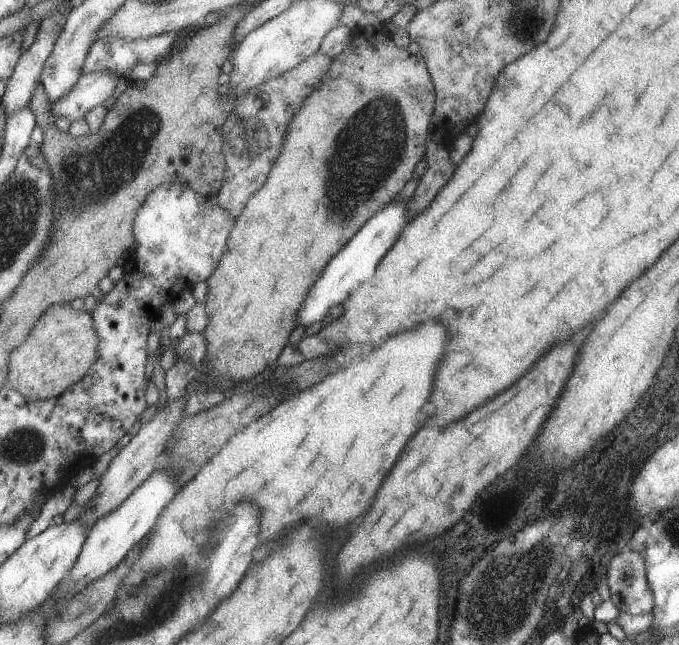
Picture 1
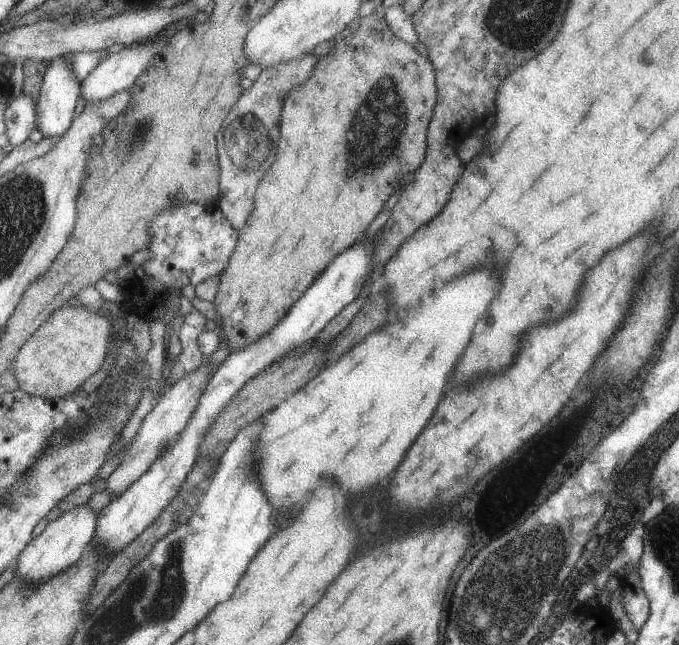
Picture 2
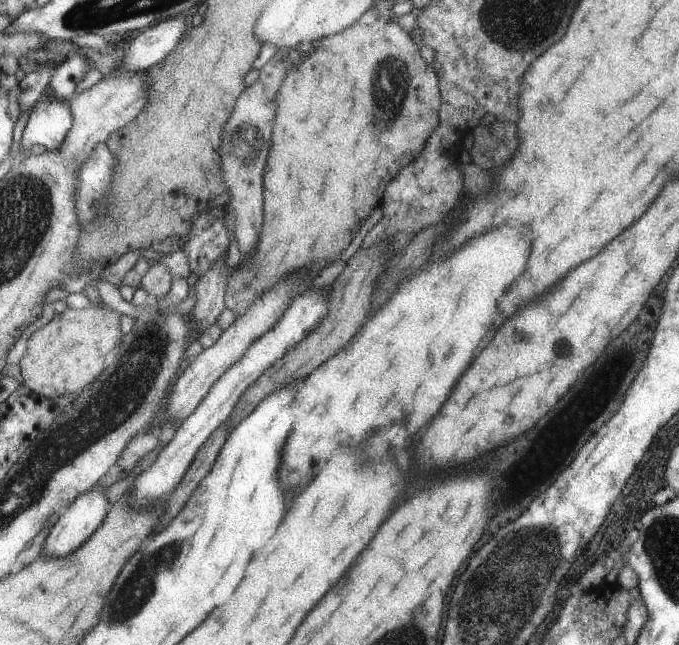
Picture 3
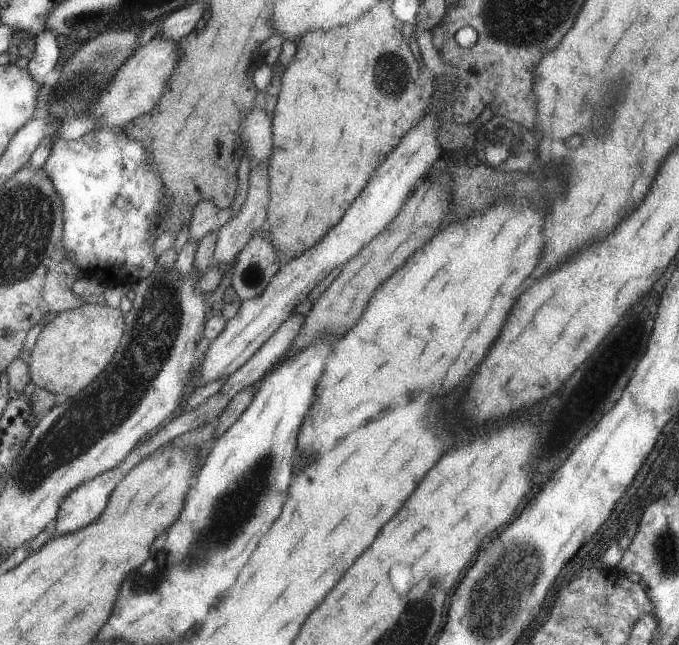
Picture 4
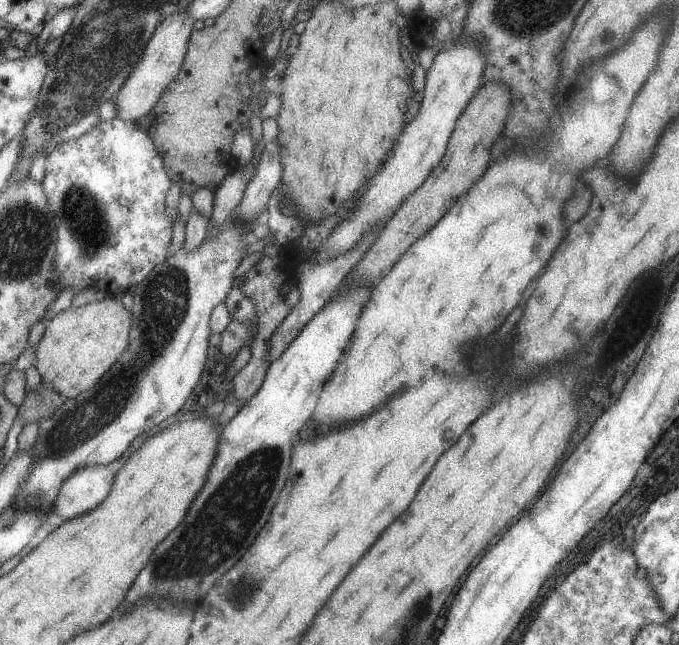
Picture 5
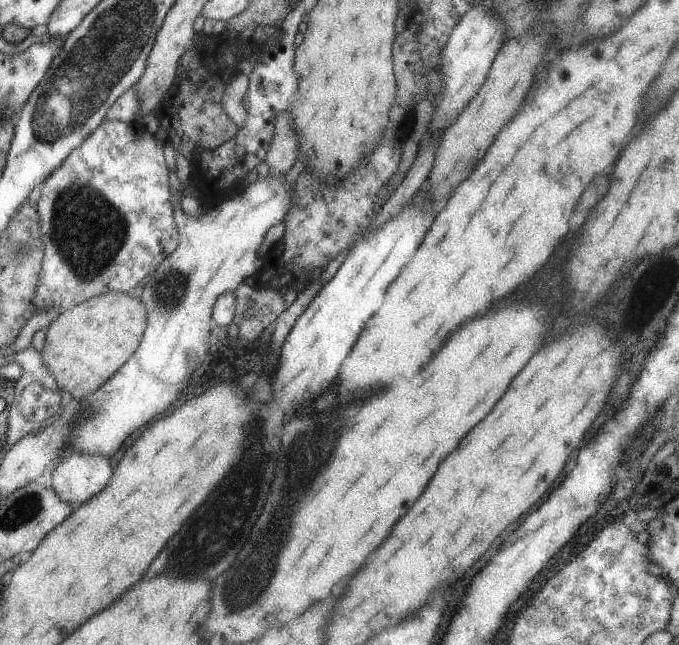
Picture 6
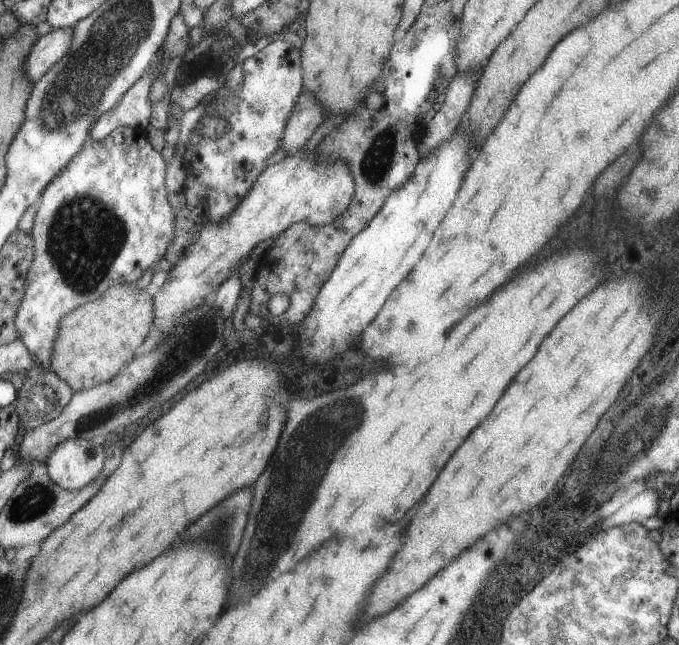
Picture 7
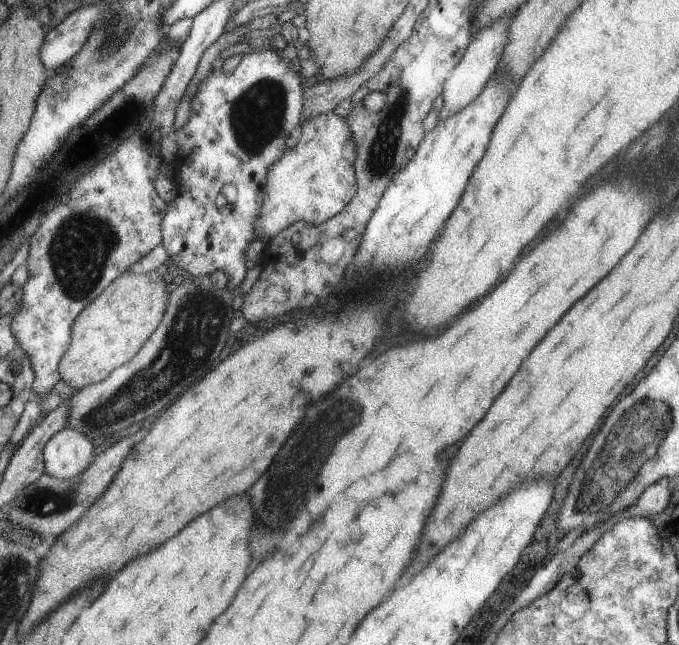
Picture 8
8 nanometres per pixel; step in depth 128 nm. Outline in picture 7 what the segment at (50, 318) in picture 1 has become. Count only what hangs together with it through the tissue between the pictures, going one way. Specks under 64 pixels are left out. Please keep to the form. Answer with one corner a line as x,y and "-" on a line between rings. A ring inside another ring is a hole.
136,283
114,284
107,288
99,298
95,298
83,306
77,306
65,316
61,316
57,324
57,336
51,348
49,368
55,376
62,380
72,392
93,388
96,384
111,380
117,371
123,368
142,349
147,332
151,330
153,316
152,294
138,288

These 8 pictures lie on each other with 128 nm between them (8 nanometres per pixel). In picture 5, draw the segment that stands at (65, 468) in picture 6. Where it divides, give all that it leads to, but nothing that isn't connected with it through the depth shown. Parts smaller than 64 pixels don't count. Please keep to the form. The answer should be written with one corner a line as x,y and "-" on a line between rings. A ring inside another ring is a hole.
88,465
75,470
59,486
52,503
53,513
67,521
96,508
109,493
114,480
111,471
106,465

